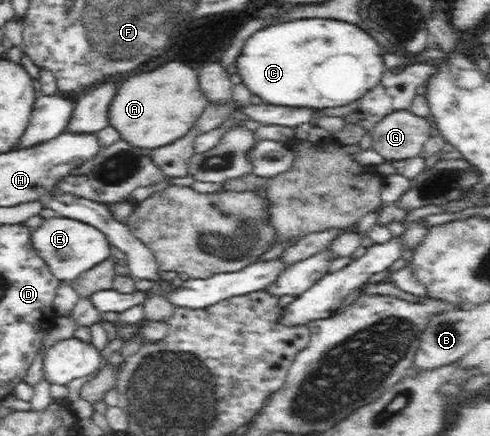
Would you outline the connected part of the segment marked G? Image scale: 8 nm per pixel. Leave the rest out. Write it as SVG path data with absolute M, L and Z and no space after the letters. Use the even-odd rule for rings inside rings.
M399 110L386 115L369 133L371 149L387 161L403 161L417 157L436 131L430 118Z

